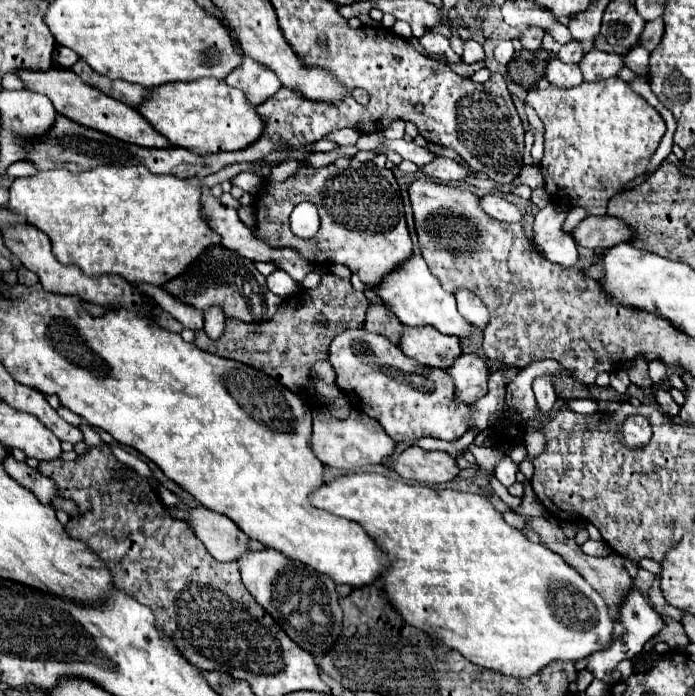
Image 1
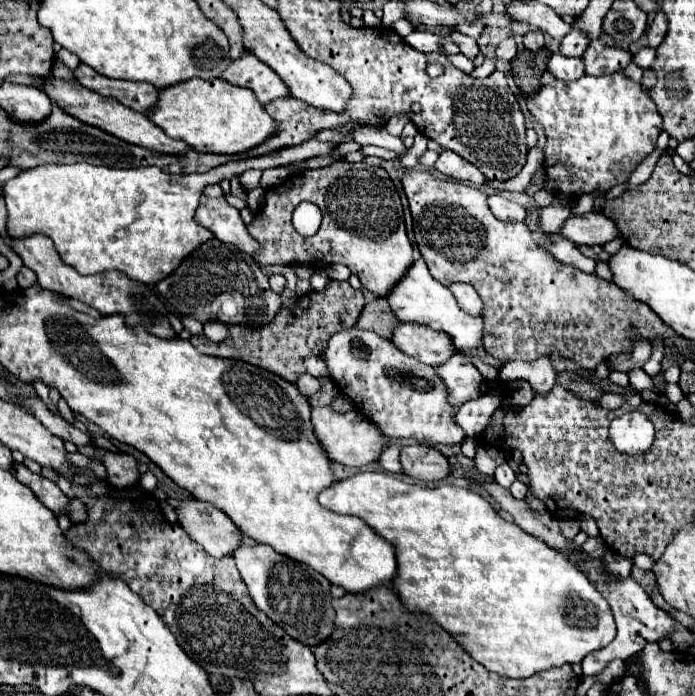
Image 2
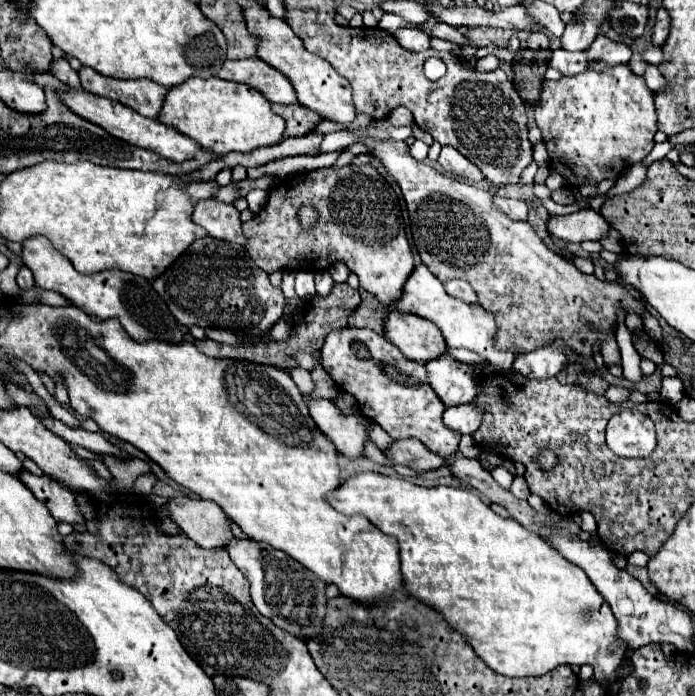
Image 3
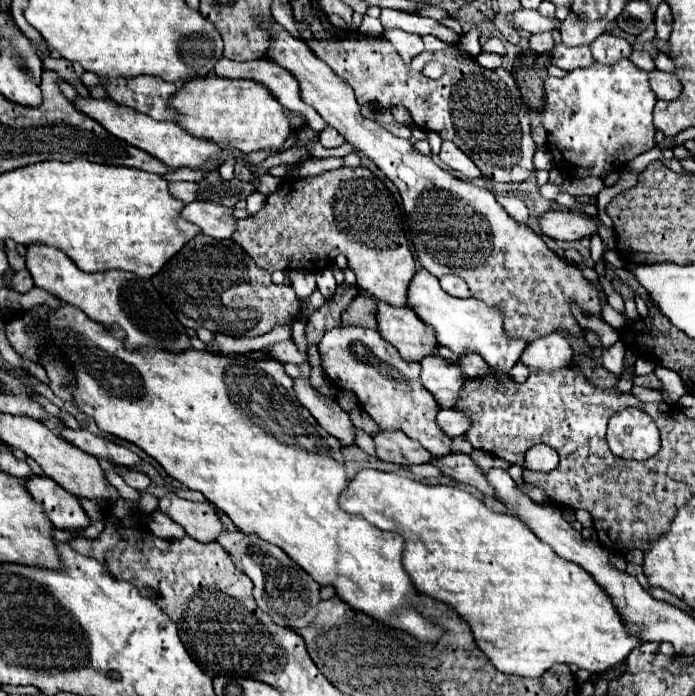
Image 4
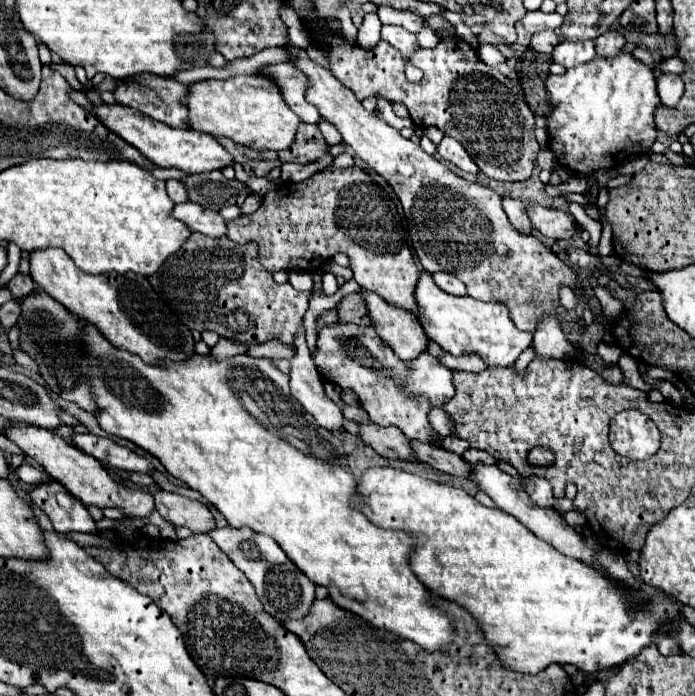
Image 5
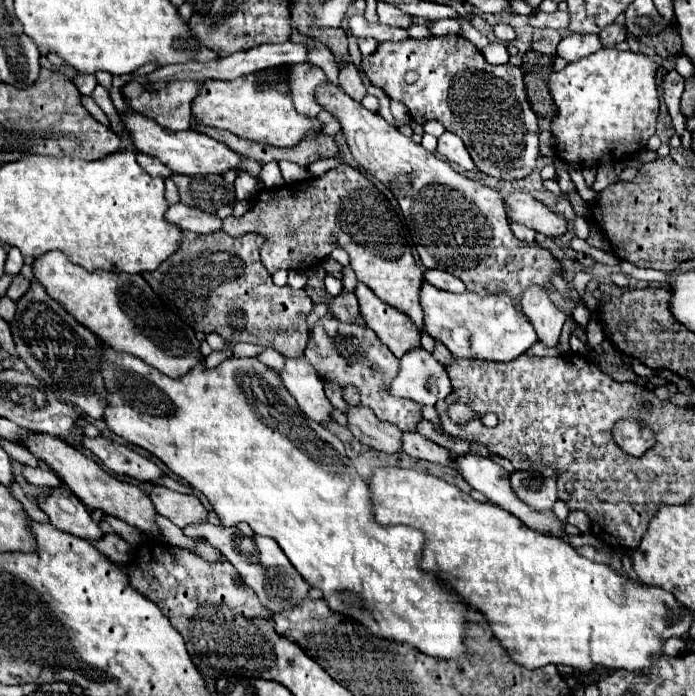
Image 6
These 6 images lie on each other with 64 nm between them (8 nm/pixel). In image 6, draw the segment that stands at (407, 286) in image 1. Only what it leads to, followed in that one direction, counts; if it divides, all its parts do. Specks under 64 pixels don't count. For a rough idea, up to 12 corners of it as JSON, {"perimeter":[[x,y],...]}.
{"perimeter":[[422,284],[424,330],[454,356],[510,362],[538,342],[506,292]]}

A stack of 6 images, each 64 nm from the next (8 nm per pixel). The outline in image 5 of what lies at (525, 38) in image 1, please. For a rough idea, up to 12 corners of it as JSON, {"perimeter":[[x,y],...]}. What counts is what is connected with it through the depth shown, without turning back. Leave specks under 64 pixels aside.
{"perimeter":[[554,30],[532,34],[530,48],[550,54],[558,42]]}

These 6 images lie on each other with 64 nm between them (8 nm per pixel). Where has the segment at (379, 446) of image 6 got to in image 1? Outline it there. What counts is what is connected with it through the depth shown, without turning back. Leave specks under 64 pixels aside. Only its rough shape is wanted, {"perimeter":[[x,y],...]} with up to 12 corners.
{"perimeter":[[406,448],[394,470],[408,480],[440,484],[458,476],[446,452]]}

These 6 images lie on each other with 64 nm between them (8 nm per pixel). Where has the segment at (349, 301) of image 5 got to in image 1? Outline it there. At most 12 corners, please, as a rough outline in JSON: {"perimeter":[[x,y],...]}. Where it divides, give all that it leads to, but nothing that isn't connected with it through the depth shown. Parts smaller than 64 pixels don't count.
{"perimeter":[[370,304],[364,330],[396,344],[404,326],[386,304]]}

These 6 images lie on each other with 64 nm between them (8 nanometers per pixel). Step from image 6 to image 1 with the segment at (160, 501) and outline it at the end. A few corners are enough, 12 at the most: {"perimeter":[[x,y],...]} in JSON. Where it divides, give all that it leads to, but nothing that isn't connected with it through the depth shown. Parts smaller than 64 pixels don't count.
{"perimeter":[[196,506],[188,526],[218,562],[238,560],[248,536],[224,514]]}

